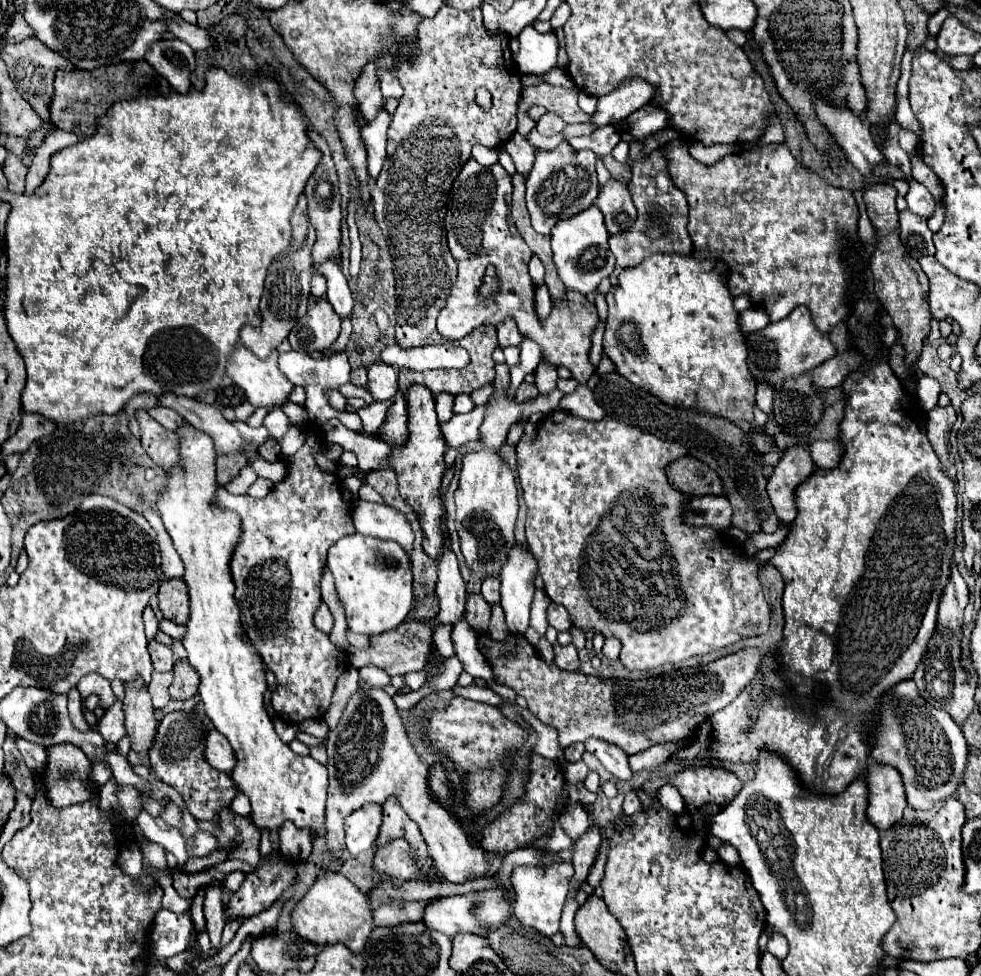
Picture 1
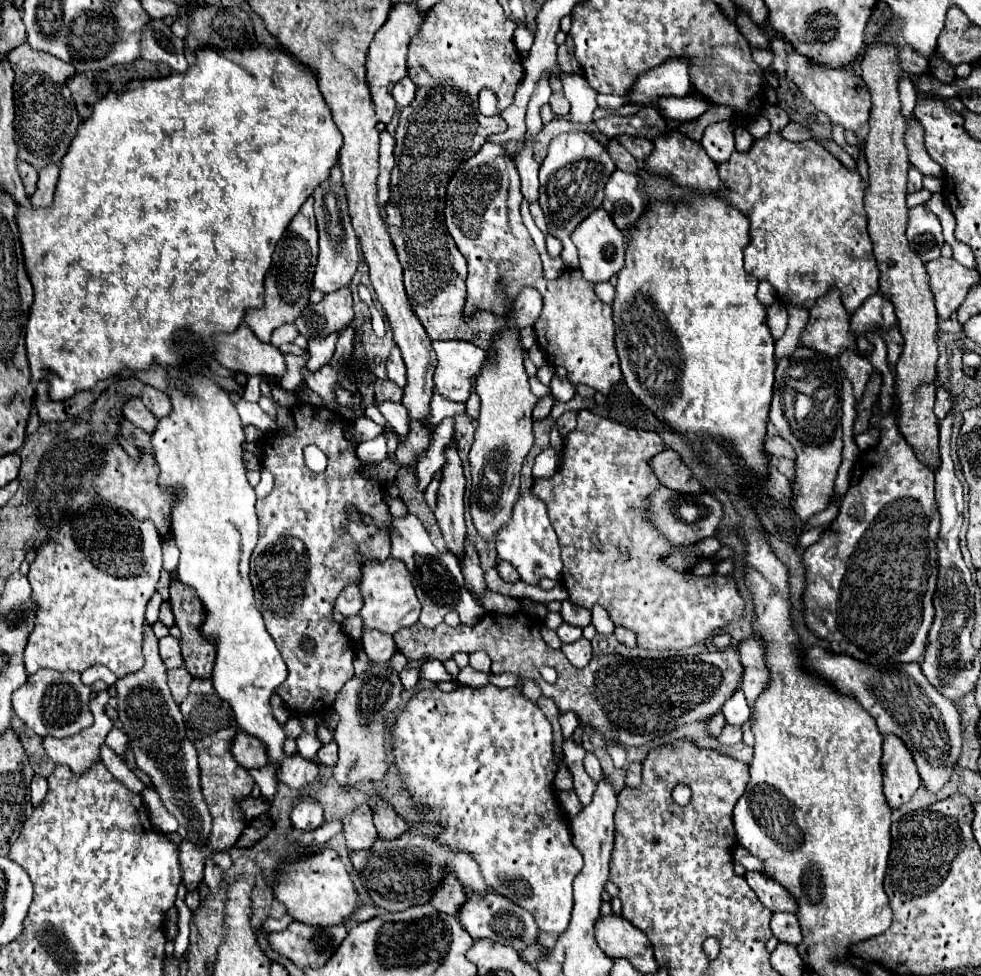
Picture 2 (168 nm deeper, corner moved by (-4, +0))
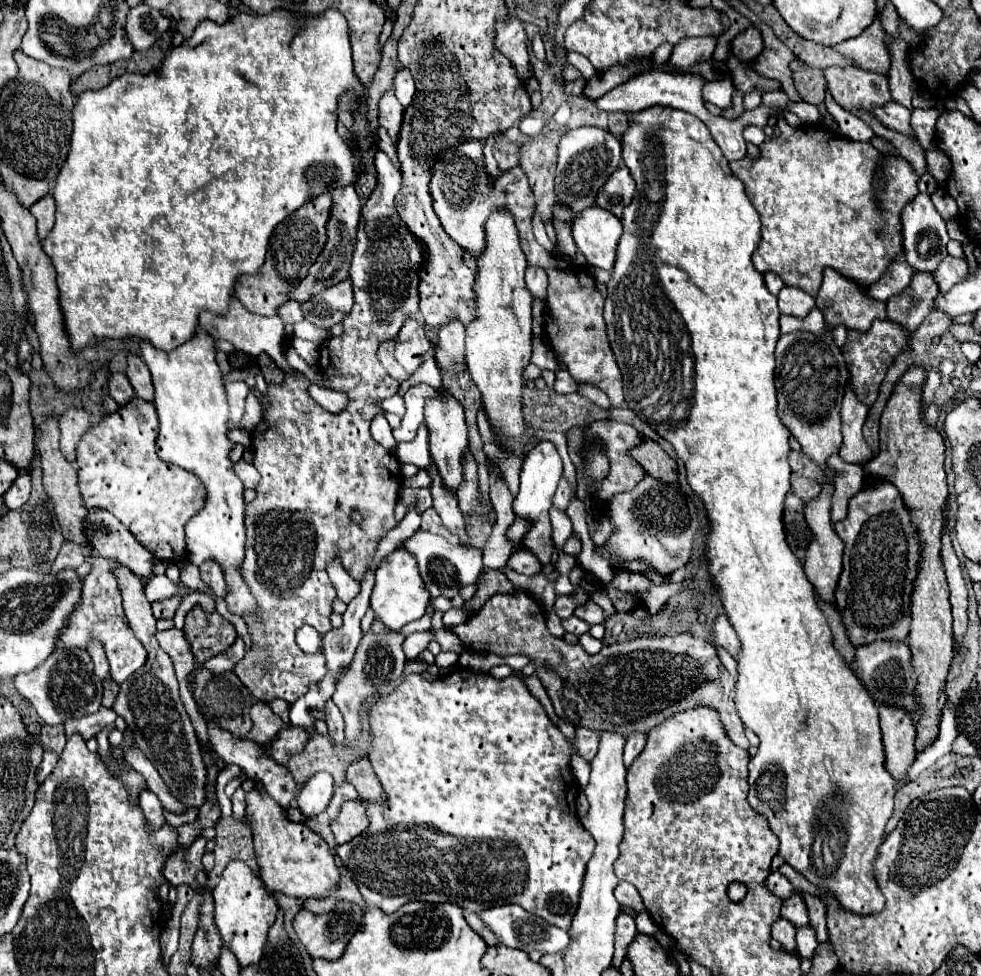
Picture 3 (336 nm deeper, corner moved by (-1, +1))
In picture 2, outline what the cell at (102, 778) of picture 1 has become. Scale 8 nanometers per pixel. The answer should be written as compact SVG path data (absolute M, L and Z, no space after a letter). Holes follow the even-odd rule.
M106 691L98 693L98 697L92 699L92 713L94 713L92 727L64 739L44 737L46 755L60 765L72 767L74 773L84 773L92 763L96 763L100 759L98 755L100 745L104 743L108 731L114 727L110 717L106 715L108 699L110 695Z

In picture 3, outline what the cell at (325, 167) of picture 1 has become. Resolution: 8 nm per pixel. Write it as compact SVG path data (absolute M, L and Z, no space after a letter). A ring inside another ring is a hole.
M351 184L341 186L341 188L333 188L329 190L331 198L333 198L333 210L329 214L329 222L327 222L327 242L325 242L325 250L317 256L317 262L313 264L313 268L309 268L309 274L305 276L305 280L291 292L291 300L299 300L305 302L307 298L319 294L321 290L349 278L349 266L351 266L351 256L355 250L355 234L357 234L357 224L361 218L361 202L359 196L355 192L355 188Z

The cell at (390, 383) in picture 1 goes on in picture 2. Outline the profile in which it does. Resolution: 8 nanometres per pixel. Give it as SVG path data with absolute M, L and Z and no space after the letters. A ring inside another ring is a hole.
M394 345L392 353L390 353L386 369L388 369L388 379L398 383L400 387L406 385L406 365L404 365L404 359L402 359L402 353L400 353L398 345Z

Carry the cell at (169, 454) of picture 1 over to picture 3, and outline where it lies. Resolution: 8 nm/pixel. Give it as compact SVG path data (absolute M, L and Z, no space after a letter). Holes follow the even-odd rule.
M113 374L109 378L109 392L111 392L111 398L119 404L119 406L125 406L127 402L131 402L135 398L135 392L127 380L127 376L123 374Z

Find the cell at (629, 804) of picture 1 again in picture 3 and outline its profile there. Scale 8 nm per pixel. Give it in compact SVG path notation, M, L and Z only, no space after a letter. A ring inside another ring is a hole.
M631 734L629 736L629 740L627 740L627 744L625 744L625 754L623 754L623 762L625 762L625 766L629 768L631 764L633 764L633 760L641 754L641 750L643 750L643 746L645 746L645 740L647 740L647 736L645 734Z

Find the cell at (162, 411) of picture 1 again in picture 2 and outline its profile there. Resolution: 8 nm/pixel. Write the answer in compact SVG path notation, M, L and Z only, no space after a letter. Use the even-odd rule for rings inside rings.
M144 385L144 389L142 389L142 401L150 409L150 413L154 417L158 417L158 419L168 415L168 411L170 411L170 399L168 399L168 395L158 391L156 387Z

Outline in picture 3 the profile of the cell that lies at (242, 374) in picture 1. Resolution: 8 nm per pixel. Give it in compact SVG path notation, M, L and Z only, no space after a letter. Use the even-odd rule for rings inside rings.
M233 296L229 302L229 312L227 316L215 316L211 312L201 312L199 314L199 326L217 342L217 340L227 340L235 346L235 350L245 352L249 356L259 356L259 354L269 354L269 358L277 360L283 356L283 340L285 337L284 323L279 318L261 318L257 314L247 312L241 302ZM275 324L275 328L273 328ZM279 324L279 326L277 326Z

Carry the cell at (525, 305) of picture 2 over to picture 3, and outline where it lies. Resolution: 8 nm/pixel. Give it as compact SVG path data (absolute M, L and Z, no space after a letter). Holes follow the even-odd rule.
M537 266L527 268L525 286L535 300L545 300L547 298L547 274L541 268L537 268Z

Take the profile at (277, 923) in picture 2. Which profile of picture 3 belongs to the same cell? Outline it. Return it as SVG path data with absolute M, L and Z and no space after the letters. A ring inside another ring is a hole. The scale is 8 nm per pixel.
M330 896L329 898L323 900L304 900L303 904L301 904L301 910L309 910L309 912L312 912L314 914L330 912L336 908L336 905L339 902L339 900L339 898L335 898L333 896ZM330 907L332 907L332 909L330 909Z

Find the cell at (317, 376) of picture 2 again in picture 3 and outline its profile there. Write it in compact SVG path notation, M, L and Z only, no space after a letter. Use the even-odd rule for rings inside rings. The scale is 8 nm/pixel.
M289 300L287 304L283 304L281 306L283 310L281 310L281 318L283 318L283 322L285 324L295 324L295 322L299 322L299 320L303 320L303 312L301 309L301 303L297 302L297 300Z

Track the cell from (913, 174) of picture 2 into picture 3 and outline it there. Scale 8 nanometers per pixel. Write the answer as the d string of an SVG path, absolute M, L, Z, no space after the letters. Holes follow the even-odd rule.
M917 194L911 202L905 204L901 210L901 236L903 236L903 252L907 262L915 270L935 270L937 262L941 262L947 256L947 230L945 230L945 220L941 214L935 210L935 206L929 200L929 194Z

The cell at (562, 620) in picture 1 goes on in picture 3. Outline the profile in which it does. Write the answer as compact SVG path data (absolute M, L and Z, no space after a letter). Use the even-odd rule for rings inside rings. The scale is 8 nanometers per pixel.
M593 602L577 606L573 614L579 616L581 620L585 620L585 622L591 624L591 626L593 626L593 624L603 624L603 622L605 622L605 618L603 618L603 610L601 610L597 604L593 604Z

